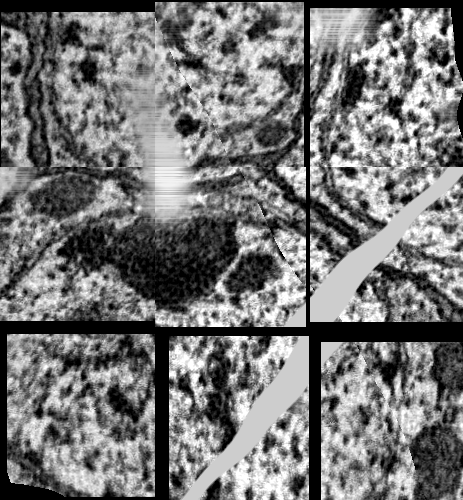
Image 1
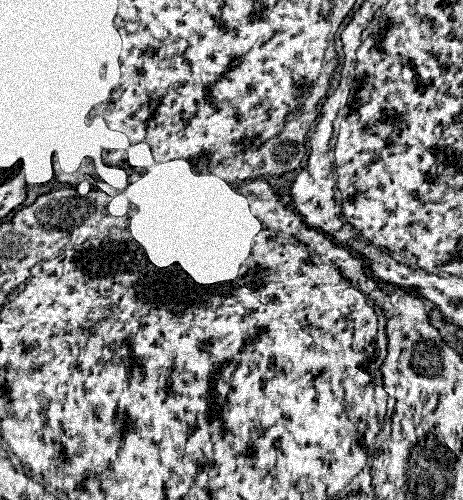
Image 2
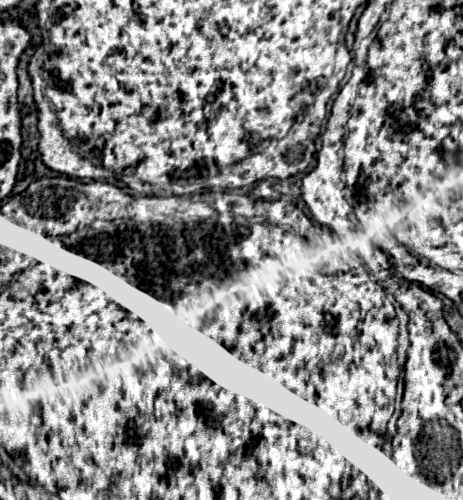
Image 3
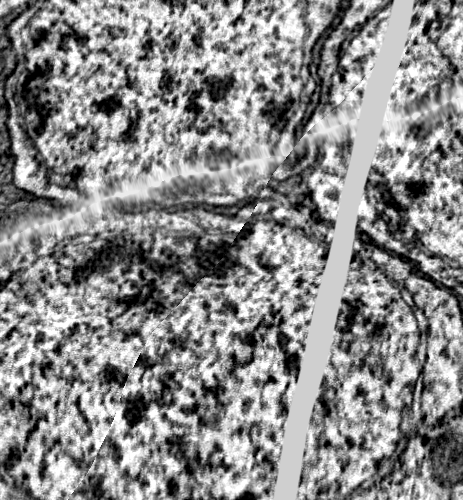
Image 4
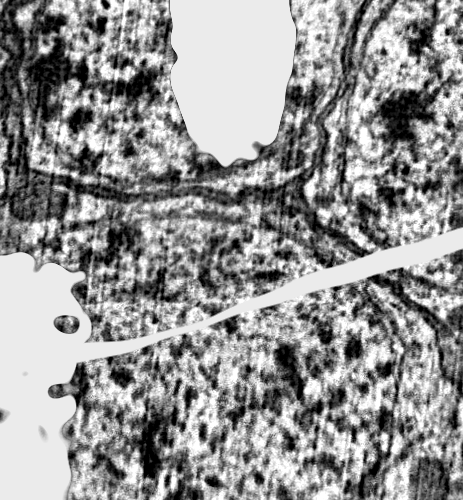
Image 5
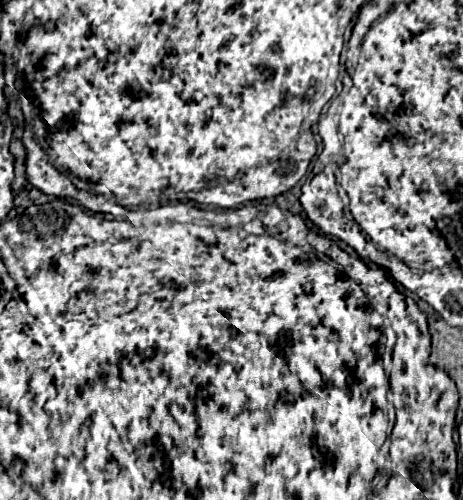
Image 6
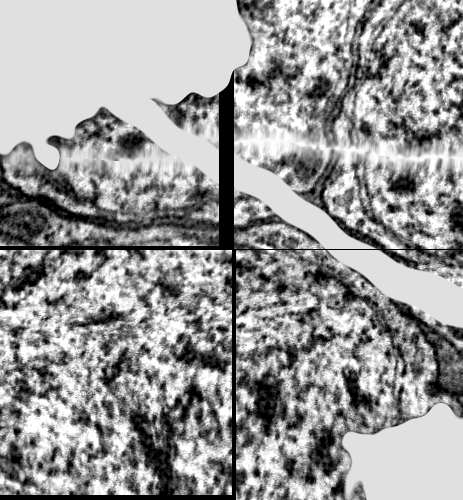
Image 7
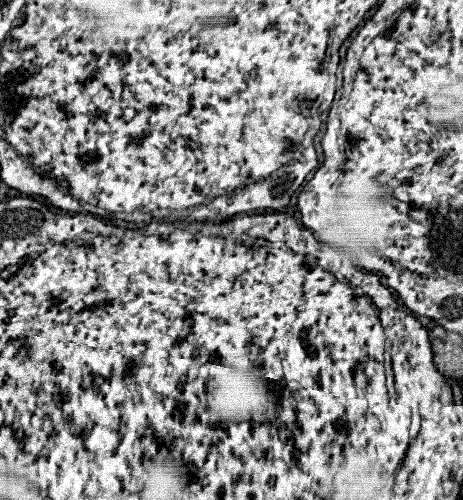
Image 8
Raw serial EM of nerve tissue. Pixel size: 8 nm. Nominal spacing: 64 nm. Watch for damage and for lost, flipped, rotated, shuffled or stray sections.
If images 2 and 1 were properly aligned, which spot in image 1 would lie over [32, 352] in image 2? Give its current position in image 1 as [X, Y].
[30, 349]

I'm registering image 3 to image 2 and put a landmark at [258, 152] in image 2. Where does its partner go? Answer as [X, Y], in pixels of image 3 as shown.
[265, 150]

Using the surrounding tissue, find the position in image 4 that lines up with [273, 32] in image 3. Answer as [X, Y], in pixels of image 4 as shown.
[242, 44]

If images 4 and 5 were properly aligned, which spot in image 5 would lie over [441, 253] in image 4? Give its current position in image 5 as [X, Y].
[416, 273]

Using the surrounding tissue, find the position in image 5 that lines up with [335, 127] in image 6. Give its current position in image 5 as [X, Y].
[340, 125]

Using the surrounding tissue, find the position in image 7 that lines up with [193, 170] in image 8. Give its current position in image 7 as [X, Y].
[190, 174]

